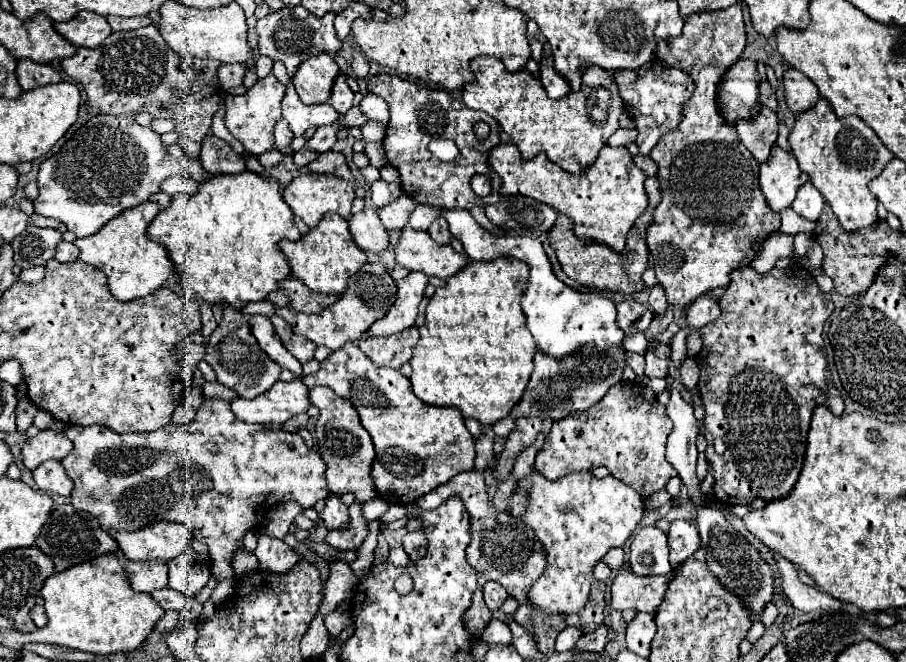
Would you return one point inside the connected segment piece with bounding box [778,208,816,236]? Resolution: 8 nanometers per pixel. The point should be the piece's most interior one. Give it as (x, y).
(791, 223)

